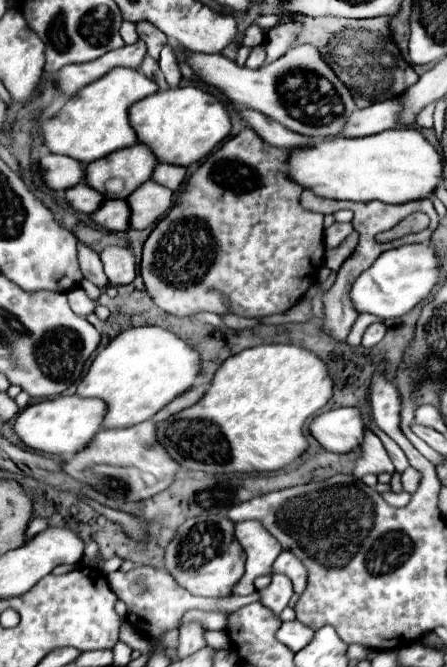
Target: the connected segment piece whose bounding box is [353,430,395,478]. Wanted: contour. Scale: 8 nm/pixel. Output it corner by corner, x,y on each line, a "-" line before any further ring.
365,430
365,436
359,444
359,458
355,460
355,468
353,468
353,476
361,478
365,474
395,472
395,467
391,462
382,442
371,432

